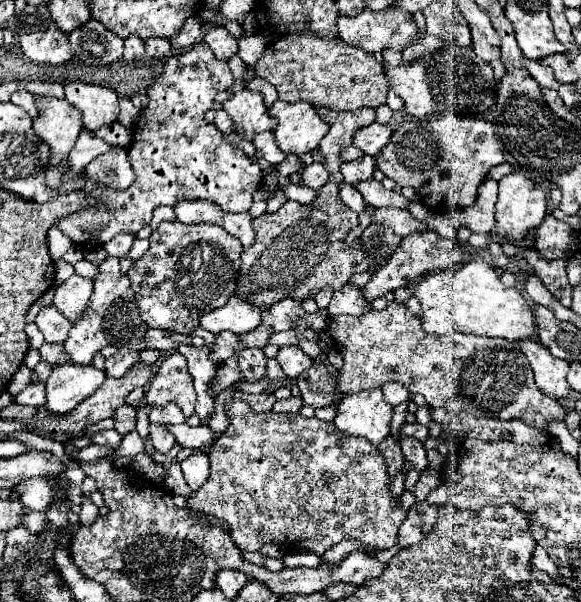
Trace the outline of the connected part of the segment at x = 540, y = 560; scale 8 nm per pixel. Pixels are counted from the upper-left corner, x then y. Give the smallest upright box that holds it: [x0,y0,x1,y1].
[531,547,561,581]

